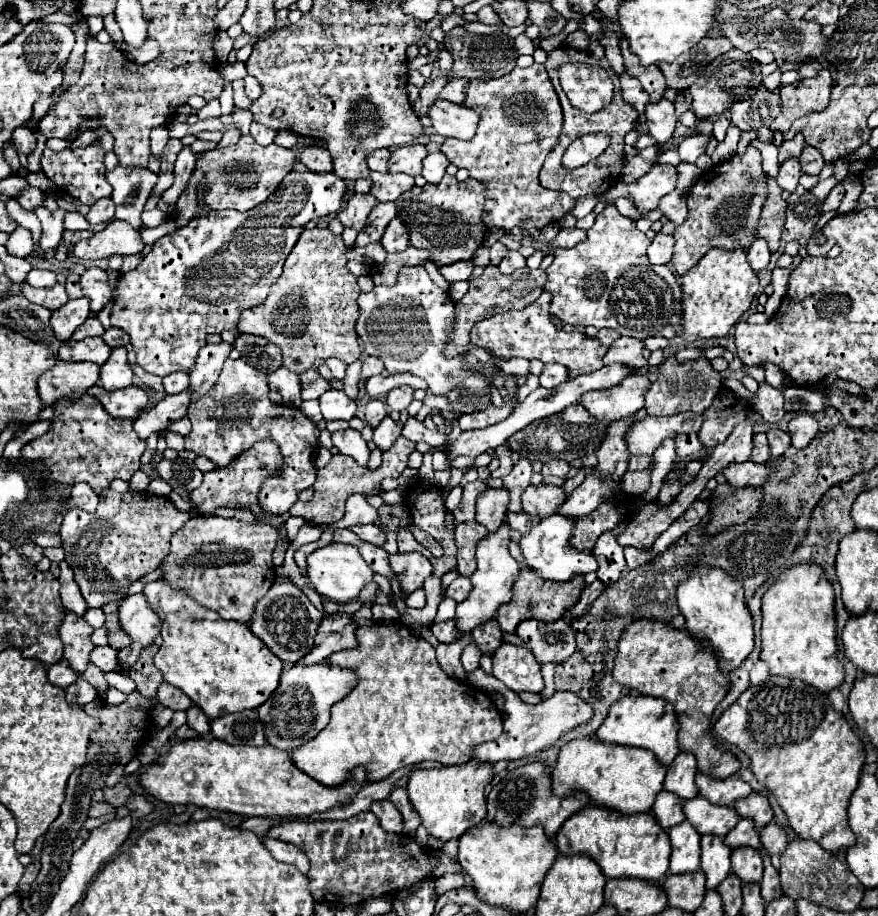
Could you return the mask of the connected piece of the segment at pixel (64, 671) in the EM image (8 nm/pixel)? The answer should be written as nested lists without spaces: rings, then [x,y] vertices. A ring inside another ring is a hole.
[[[65,660],[55,662],[53,666],[49,666],[47,668],[47,676],[49,676],[49,682],[59,686],[59,688],[65,688],[65,686],[73,684],[73,680],[77,680],[77,672]]]

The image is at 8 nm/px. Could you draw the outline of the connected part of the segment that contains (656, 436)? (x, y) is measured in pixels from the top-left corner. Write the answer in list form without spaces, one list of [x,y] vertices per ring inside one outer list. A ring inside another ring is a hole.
[[[677,414],[669,418],[649,416],[629,426],[629,430],[625,432],[625,444],[631,454],[653,456],[653,452],[661,446],[665,438],[683,432],[699,432],[701,424],[701,414]]]

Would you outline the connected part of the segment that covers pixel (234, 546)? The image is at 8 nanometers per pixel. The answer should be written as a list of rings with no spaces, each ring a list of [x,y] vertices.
[[[193,516],[181,532],[171,538],[171,554],[159,566],[165,572],[163,582],[187,590],[199,604],[215,610],[225,620],[247,622],[257,598],[275,582],[271,562],[277,542],[277,530],[267,524],[247,524],[239,518]]]

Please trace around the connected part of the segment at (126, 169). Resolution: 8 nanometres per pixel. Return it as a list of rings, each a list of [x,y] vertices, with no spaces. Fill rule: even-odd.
[[[117,164],[113,170],[105,174],[105,178],[113,186],[111,200],[117,206],[115,218],[129,222],[133,228],[139,228],[141,212],[157,184],[157,174],[153,174],[145,166]]]

